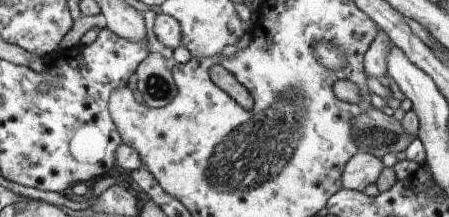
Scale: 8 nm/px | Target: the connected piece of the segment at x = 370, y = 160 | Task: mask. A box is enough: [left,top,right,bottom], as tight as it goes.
[341,152,384,191]

